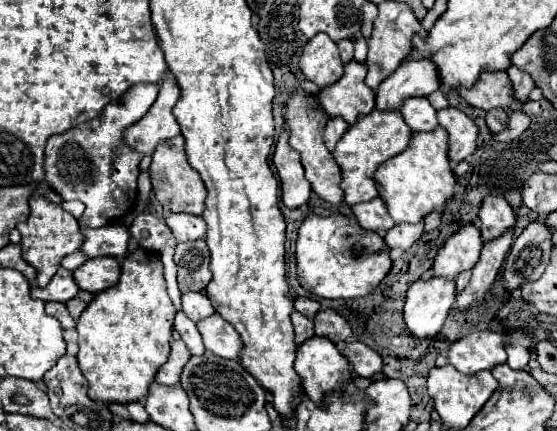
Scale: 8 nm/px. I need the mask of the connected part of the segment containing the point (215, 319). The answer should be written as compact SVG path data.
M219 314L201 320L197 328L209 352L225 360L239 360L239 352L243 350L243 340L239 332L231 324L227 324Z

